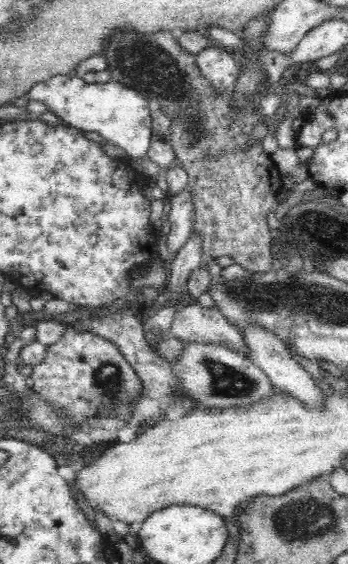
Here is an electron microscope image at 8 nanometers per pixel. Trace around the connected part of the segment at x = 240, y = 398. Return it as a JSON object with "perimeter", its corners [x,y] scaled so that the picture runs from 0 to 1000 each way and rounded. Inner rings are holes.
{"perimeter":[[[540,608],[529,631],[491,642],[497,658],[520,674],[520,691],[549,702],[566,720],[589,725],[716,722],[779,707],[787,699],[784,677],[773,667],[701,628],[670,624],[647,613],[592,608]]]}

